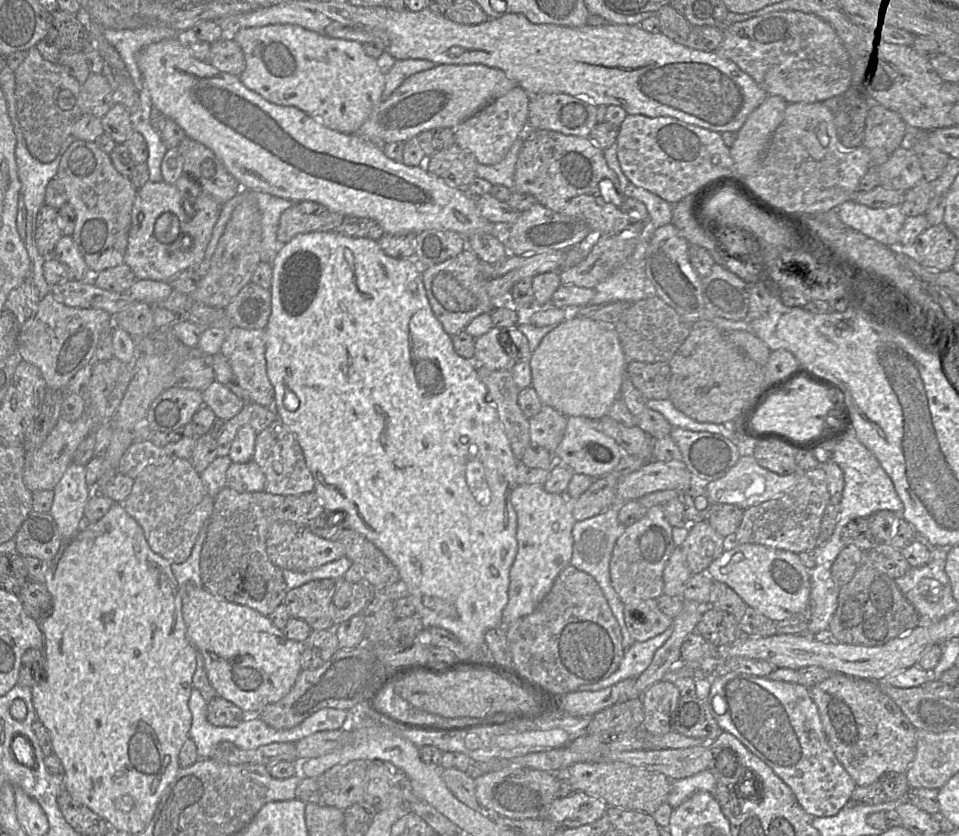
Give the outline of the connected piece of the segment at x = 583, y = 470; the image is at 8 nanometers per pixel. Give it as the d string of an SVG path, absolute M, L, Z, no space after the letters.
M567 417L564 437L554 453L557 463L569 467L574 473L586 474L593 479L611 473L626 455L616 441L595 426L596 420L585 417Z

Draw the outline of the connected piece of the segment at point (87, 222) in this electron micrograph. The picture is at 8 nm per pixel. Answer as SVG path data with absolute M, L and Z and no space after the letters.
M75 139L63 154L56 174L64 186L67 203L76 214L76 224L71 237L82 254L92 275L124 263L131 227L132 208L137 190L129 177L120 174L111 161L110 155L103 152L94 142Z

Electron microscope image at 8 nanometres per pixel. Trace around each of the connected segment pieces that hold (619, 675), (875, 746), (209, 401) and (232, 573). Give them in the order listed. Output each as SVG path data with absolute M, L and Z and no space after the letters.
M671 625L663 633L643 642L634 642L623 656L619 668L608 678L594 684L584 684L574 692L598 691L629 678L637 678L651 664L655 652L673 633Z
M833 673L811 687L810 694L817 705L830 747L857 786L869 785L886 772L906 773L916 755L916 729L899 706L881 691L877 681Z
M213 381L202 391L202 397L204 405L209 407L215 416L222 421L232 419L242 410L246 403L217 381Z
M228 486L224 487L215 497L214 509L208 519L208 534L201 550L200 574L203 587L220 599L246 605L263 615L270 615L284 602L289 590L283 569L273 564L267 553L266 538L270 526L277 521L307 524L325 512L314 491L300 495L276 495L265 491L238 492Z

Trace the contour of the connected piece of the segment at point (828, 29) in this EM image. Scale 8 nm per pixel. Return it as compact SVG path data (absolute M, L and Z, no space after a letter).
M780 11L772 12L762 16L754 17L742 22L737 22L723 30L723 40L715 50L715 52L728 60L734 62L742 71L747 73L756 84L762 88L768 95L777 95L782 97L788 104L789 103L822 103L823 101L836 97L844 96L849 89L849 82L852 79L852 68L849 62L848 53L842 41L836 34L833 27L813 14L808 14L799 11Z

